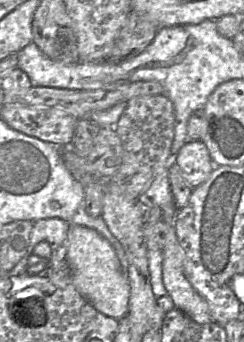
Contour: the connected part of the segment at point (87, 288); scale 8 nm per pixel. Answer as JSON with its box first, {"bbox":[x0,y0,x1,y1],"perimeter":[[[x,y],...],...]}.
{"bbox":[67,224,130,320],"perimeter":[[[71,224],[67,238],[67,262],[76,290],[94,308],[120,320],[128,314],[130,284],[111,243],[95,229]]]}

